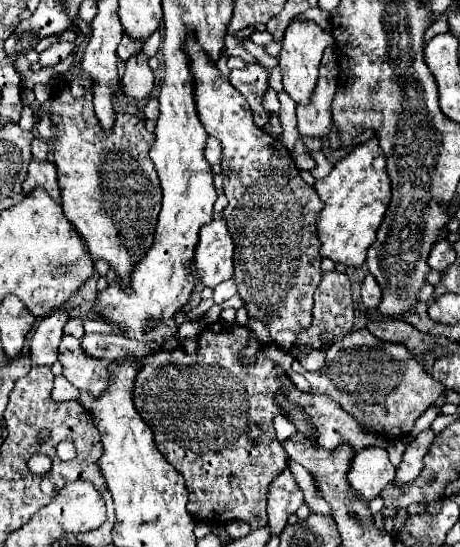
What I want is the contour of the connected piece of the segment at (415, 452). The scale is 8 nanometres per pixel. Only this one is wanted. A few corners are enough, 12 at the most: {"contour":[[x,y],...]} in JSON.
{"contour":[[429,428],[405,450],[395,486],[403,488],[421,474],[423,456],[435,438]]}

